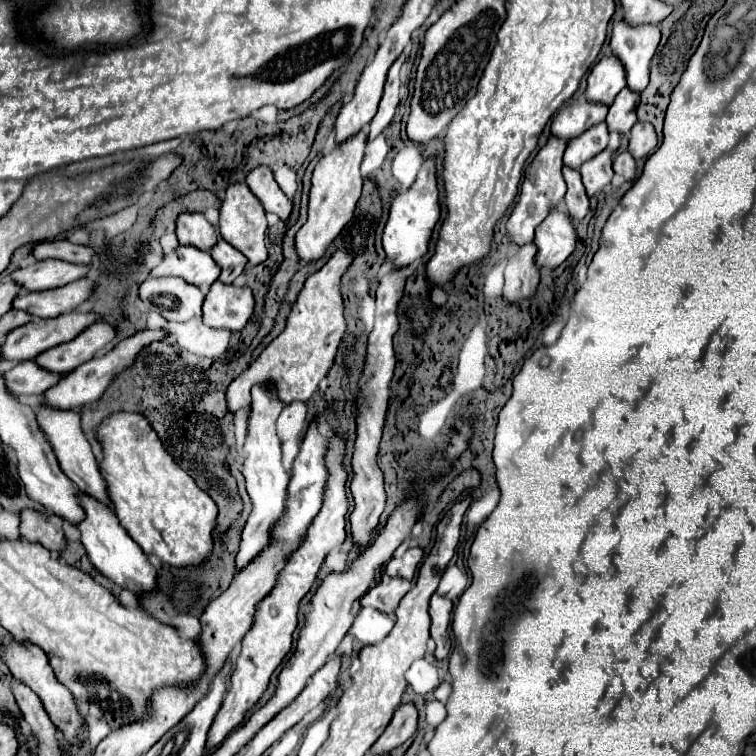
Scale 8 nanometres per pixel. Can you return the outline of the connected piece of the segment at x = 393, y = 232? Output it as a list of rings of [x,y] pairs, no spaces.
[[[427,159],[415,179],[415,183],[401,195],[397,195],[389,209],[389,219],[383,231],[383,251],[385,261],[391,261],[395,269],[411,265],[415,259],[421,259],[427,253],[429,237],[433,233],[435,223],[439,221],[439,191],[437,191],[437,177],[435,177],[435,161]]]

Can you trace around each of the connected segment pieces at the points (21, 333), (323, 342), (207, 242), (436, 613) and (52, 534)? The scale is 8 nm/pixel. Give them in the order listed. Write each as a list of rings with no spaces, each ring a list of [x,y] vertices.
[[[63,313],[55,319],[31,319],[7,333],[1,345],[1,357],[7,361],[31,361],[53,345],[75,339],[85,327],[97,321],[95,313]]]
[[[335,251],[333,257],[317,271],[313,273],[311,277],[307,277],[305,281],[305,287],[301,289],[295,305],[293,305],[293,311],[287,319],[287,327],[285,331],[273,339],[267,349],[229,385],[227,389],[227,403],[229,403],[229,411],[235,413],[237,409],[241,407],[247,407],[251,405],[251,397],[249,397],[249,391],[253,385],[261,385],[261,383],[269,383],[269,381],[275,381],[277,383],[277,393],[279,397],[285,401],[285,403],[293,403],[293,401],[307,401],[315,391],[317,391],[317,385],[319,381],[327,375],[329,367],[333,365],[333,359],[335,359],[335,353],[337,353],[337,347],[341,343],[341,337],[345,333],[345,317],[343,317],[343,297],[341,297],[341,277],[343,273],[347,271],[347,267],[351,265],[353,261],[353,255],[347,253],[347,251]]]
[[[183,213],[177,219],[177,239],[181,245],[191,245],[201,251],[211,251],[217,243],[217,229],[203,213]]]
[[[441,595],[431,597],[429,615],[431,615],[431,639],[435,641],[435,659],[441,661],[451,651],[451,637],[449,637],[449,623],[451,623],[453,603]]]
[[[23,509],[19,513],[19,533],[23,539],[41,543],[49,551],[61,553],[65,547],[65,533],[63,533],[63,519],[57,515],[47,515],[35,509]]]

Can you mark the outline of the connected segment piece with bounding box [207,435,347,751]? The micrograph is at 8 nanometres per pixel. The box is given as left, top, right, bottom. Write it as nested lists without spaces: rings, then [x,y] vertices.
[[[339,435],[329,439],[329,451],[327,451],[327,469],[329,469],[329,485],[325,491],[325,501],[323,507],[319,511],[319,515],[313,519],[303,543],[299,545],[297,551],[293,551],[291,559],[287,559],[279,581],[275,585],[275,589],[271,591],[271,595],[267,595],[267,599],[263,599],[257,607],[255,613],[255,623],[251,627],[251,631],[243,637],[243,649],[237,657],[237,665],[235,671],[231,673],[231,685],[229,691],[223,699],[221,709],[215,715],[215,721],[209,729],[209,737],[207,737],[207,751],[217,749],[233,729],[237,729],[247,713],[253,709],[253,705],[261,699],[261,695],[265,693],[269,679],[273,675],[273,671],[277,669],[277,665],[283,661],[283,657],[289,653],[291,649],[291,641],[293,641],[293,631],[297,629],[297,611],[299,611],[299,601],[309,593],[317,571],[327,555],[327,551],[331,547],[337,547],[345,541],[345,513],[347,513],[347,497],[345,497],[345,485],[347,485],[347,473],[341,467],[341,457],[345,453],[343,447],[343,439]]]

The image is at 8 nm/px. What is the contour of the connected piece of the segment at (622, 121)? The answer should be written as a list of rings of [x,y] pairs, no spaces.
[[[623,89],[615,103],[609,107],[609,115],[607,115],[607,129],[609,131],[617,131],[621,135],[629,133],[629,129],[633,127],[633,123],[637,121],[635,109],[639,105],[639,95],[635,95],[629,89]]]

